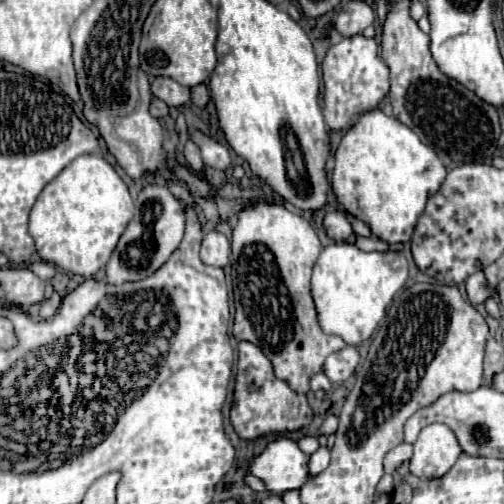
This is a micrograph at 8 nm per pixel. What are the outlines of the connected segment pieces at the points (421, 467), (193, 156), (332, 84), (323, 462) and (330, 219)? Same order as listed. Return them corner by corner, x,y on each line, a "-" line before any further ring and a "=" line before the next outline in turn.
427,425
417,441
413,443
413,457
411,457
411,473
423,479
441,477
455,465
461,449
455,439
455,433
447,429
447,425
=
187,141
187,143
185,143
183,155
185,155
185,159
187,159
187,163
189,163
189,167
191,167
193,171
205,173
205,163
203,163
203,159
201,159
199,147
197,147
193,141
=
363,35
345,37
339,43
333,43
321,63
321,71
325,87
321,107
331,133
347,129
355,117
375,109
379,101
389,93
389,69
379,55
377,41
=
321,447
321,449
317,449
317,451
311,455
311,461
309,461
311,477
319,475
327,465
329,465
329,449
327,449
327,447
=
345,211
327,213
323,225
325,225
327,235
329,235
331,239
335,239
337,243
341,243
341,241
345,241
349,235
353,235
353,227
351,227

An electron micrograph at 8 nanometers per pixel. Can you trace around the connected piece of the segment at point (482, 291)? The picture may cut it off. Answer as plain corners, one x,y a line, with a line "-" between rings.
483,271
471,275
467,279
467,297
469,297
469,303
471,305
479,305
479,303
485,303
485,299
489,297
489,287
487,287
487,279
483,275

